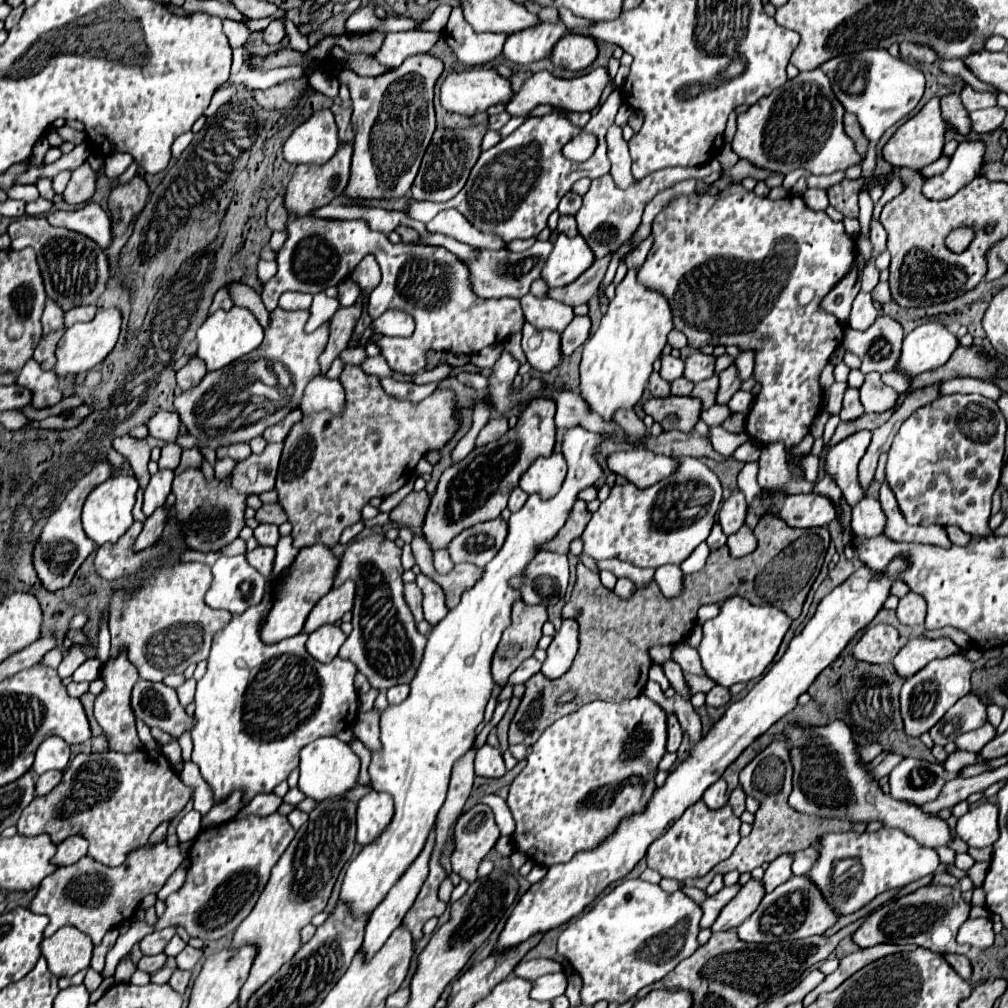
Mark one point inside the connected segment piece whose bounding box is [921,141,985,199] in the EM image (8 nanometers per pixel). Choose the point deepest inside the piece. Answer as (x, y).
(965, 165)

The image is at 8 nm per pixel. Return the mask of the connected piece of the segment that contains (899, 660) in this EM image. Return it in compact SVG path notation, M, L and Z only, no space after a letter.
M919 637L919 639L911 639L897 653L897 657L893 659L893 667L899 677L907 679L907 677L913 677L917 671L921 671L933 659L943 659L957 653L961 653L961 649L957 649L957 645L953 645L953 641L949 639L933 641L927 637Z

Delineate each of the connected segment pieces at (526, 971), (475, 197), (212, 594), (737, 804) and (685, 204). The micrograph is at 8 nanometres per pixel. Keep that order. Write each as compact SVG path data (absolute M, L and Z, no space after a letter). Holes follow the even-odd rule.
M531 959L531 961L521 961L517 963L513 975L523 977L527 981L533 981L545 973L553 973L553 971L561 971L561 965L551 961L551 959Z
M613 90L600 110L592 115L585 125L585 131L597 137L597 149L593 157L589 157L587 161L575 163L565 159L561 153L563 145L579 133L579 127L575 127L565 115L549 113L543 117L529 117L515 133L511 133L509 137L501 139L501 143L497 143L495 147L481 153L477 165L473 167L467 179L467 185L451 201L421 203L411 199L409 215L421 223L429 223L439 211L453 207L459 213L463 213L473 227L477 227L483 233L495 233L505 243L513 239L537 237L545 229L547 219L557 209L561 197L571 189L571 185L577 179L597 179L609 173L611 165L607 159L605 133L614 124L621 103L621 95L617 90Z
M245 555L219 557L213 563L211 573L213 581L205 593L205 603L211 609L225 609L239 615L263 599L267 579L247 565Z
M735 787L735 789L731 791L731 795L729 795L729 805L733 807L733 813L735 813L737 817L741 817L741 813L745 811L745 793L743 793L741 787Z
M735 183L723 191L719 191L717 195L681 195L681 197L675 197L671 199L665 209L655 217L653 221L653 237L655 237L655 243L643 263L643 267L639 269L639 275L637 279L647 285L649 289L655 289L655 291L661 291L667 299L669 299L669 305L671 305L671 311L673 311L673 323L675 323L675 329L679 329L681 333L685 333L687 341L689 341L689 347L693 349L701 349L703 345L737 345L739 351L753 351L755 353L755 369L753 369L753 375L755 375L755 381L761 385L761 391L757 395L757 399L753 401L753 407L747 415L747 421L745 421L745 429L747 429L747 435L757 441L757 443L773 443L773 441L783 441L787 447L791 445L797 445L811 429L811 423L815 419L815 415L823 409L823 389L819 385L819 375L823 371L823 367L829 363L829 357L831 353L841 345L843 341L843 329L837 321L837 317L833 313L827 313L821 309L821 301L823 297L851 271L853 267L853 257L855 257L855 241L845 233L845 227L841 221L833 221L831 217L827 217L825 211L813 211L805 205L805 201L801 197L785 197L785 199L779 199L779 201L771 201L769 197L757 197L753 191L747 191L741 183ZM803 287L811 287L815 291L815 299L801 307L797 303L797 293L803 289Z

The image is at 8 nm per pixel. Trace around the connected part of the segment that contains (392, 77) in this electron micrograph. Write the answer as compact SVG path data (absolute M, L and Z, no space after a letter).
M429 53L407 57L401 67L381 77L359 77L345 69L339 77L349 85L353 101L355 149L351 177L345 189L349 199L397 199L403 197L417 175L421 157L435 129L433 85L443 71L443 63Z

